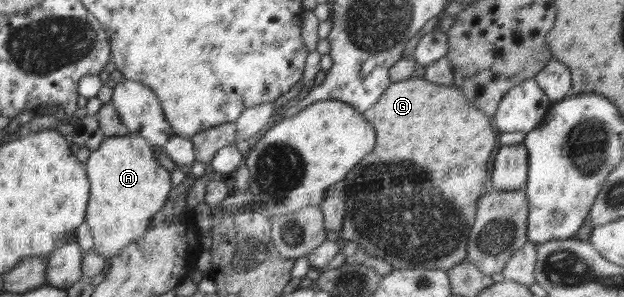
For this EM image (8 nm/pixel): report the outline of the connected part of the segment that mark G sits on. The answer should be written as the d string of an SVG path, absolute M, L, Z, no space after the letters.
M419 76L392 82L380 96L380 99L363 113L363 118L365 121L370 121L376 129L376 147L368 157L364 157L364 161L360 161L346 175L346 181L350 187L346 187L346 215L343 217L340 236L346 241L359 245L368 255L389 263L394 270L416 269L417 267L447 270L462 263L467 259L467 238L469 237L469 229L475 222L476 203L488 191L486 186L488 161L493 158L499 146L496 142L496 130L492 125L492 120L483 111L470 105L460 88L454 85L438 85L429 82L426 78L419 78Z

